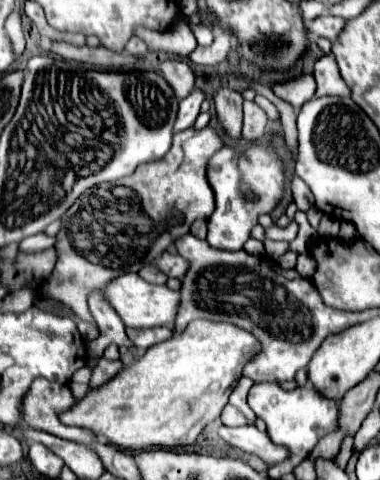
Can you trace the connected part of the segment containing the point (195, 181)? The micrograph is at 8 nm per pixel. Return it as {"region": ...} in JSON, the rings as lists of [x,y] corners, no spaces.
{"region":[[[210,125],[204,129],[186,129],[174,135],[172,149],[166,157],[140,165],[132,175],[124,177],[124,187],[136,191],[148,217],[162,227],[160,237],[152,245],[152,259],[160,257],[174,239],[186,235],[196,219],[208,219],[214,211],[214,191],[208,183],[208,159],[224,147],[224,141]]]}

